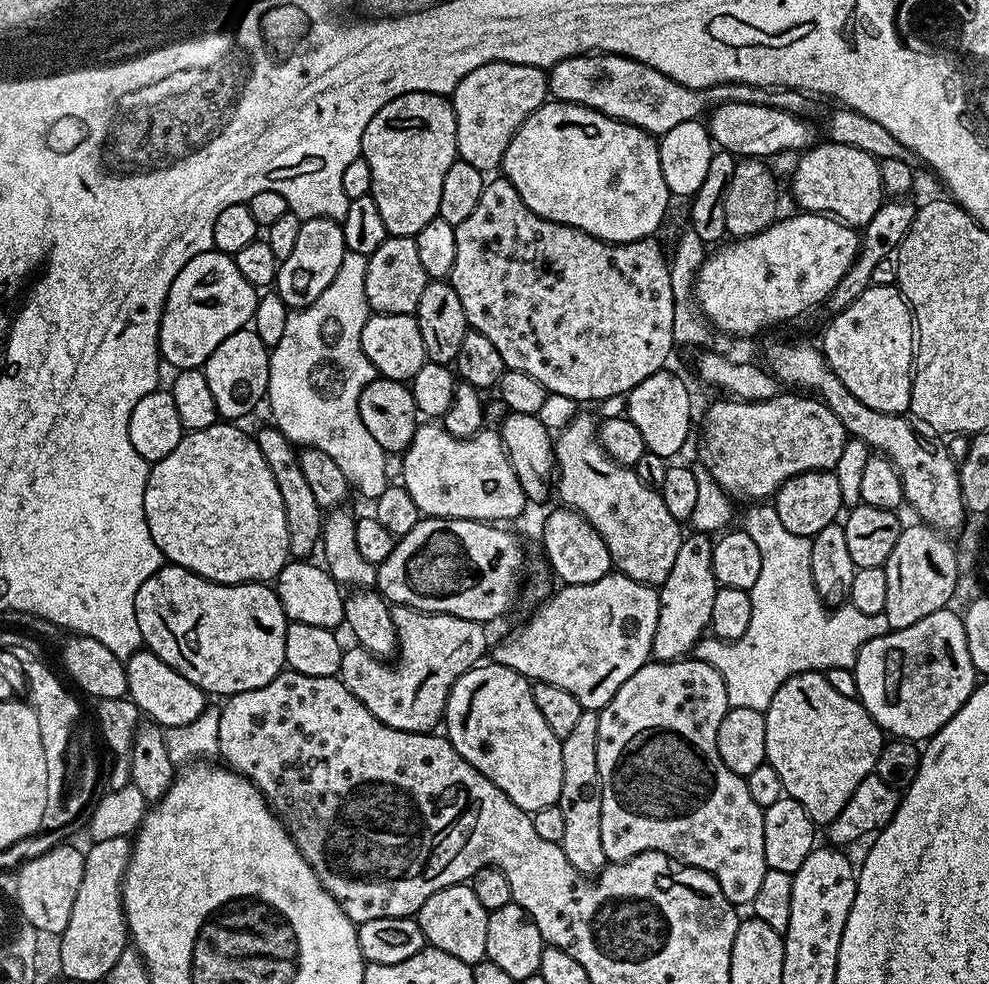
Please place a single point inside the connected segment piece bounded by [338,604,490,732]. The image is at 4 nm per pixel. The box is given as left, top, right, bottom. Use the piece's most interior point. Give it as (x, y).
(434, 650)

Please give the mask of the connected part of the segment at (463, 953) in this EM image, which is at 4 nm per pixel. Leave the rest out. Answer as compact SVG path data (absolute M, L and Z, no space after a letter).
M465 882L446 886L430 898L420 908L418 919L425 941L438 950L446 950L446 954L454 954L462 962L474 965L486 957L486 922L489 912L474 895L471 883Z

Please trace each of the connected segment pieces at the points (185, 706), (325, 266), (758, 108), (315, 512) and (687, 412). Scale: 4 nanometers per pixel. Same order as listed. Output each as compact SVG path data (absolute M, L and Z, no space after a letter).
M141 650L129 656L124 669L126 670L126 682L128 683L127 699L135 702L140 707L141 713L151 723L160 725L167 730L178 726L191 726L194 718L202 714L206 707L206 693L190 678L182 678L178 670L166 666L162 658L158 658L153 652Z
M315 216L304 220L298 230L298 238L290 258L280 261L274 290L282 298L289 310L310 306L334 282L334 274L342 266L345 254L344 225L339 219L330 216Z
M726 102L707 113L708 132L723 151L737 158L769 158L779 152L803 153L817 143L816 132L803 116L784 113L780 106L771 108L771 103L747 104Z
M267 427L254 432L254 439L266 458L266 466L270 466L270 474L274 474L274 482L278 482L278 490L282 493L282 506L286 506L288 550L293 557L308 558L315 548L317 551L322 540L322 510L318 506L318 498L314 498L314 490L310 490L310 482L306 482L306 474L302 474L297 445L287 440L276 427Z
M668 371L650 374L646 382L638 382L638 386L627 393L626 415L630 422L634 422L634 426L638 426L638 434L642 434L647 451L665 458L676 458L672 456L683 450L688 440L688 431L692 428L692 396L683 378Z

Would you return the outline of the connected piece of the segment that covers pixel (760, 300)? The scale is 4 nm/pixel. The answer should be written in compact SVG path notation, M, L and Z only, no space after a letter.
M805 211L796 215L800 216L788 216L785 220L784 217L778 218L769 228L753 236L733 239L728 242L732 244L717 247L713 251L717 252L705 259L696 275L694 299L717 333L752 336L763 328L784 324L820 303L823 305L850 270L859 254L861 233L835 216Z

